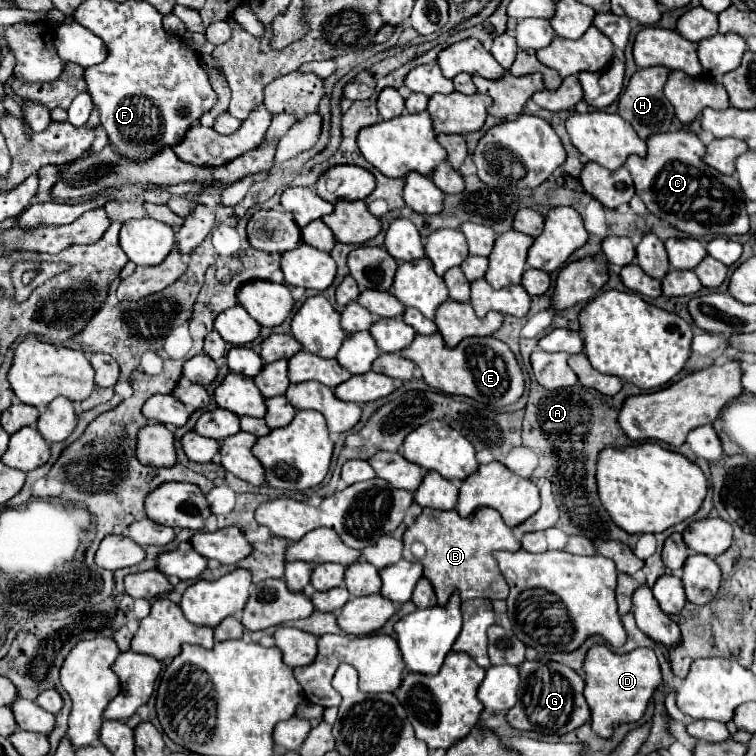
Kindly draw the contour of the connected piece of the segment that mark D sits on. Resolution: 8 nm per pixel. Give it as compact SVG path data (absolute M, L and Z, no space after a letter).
M593 644L585 654L583 674L583 694L591 710L591 726L603 738L609 738L613 728L621 722L637 722L647 708L649 698L661 684L661 668L651 648L635 648L627 654L617 654L605 644Z

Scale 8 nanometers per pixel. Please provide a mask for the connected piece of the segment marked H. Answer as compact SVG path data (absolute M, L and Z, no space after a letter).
M663 66L641 68L631 76L625 92L619 98L619 108L617 108L619 116L623 120L627 120L635 128L639 138L643 138L643 140L647 136L655 134L655 132L667 132L669 126L671 126L671 120L675 116L675 110L673 110L671 102L665 98L665 92L663 92L667 76L669 76L669 70L663 68Z

